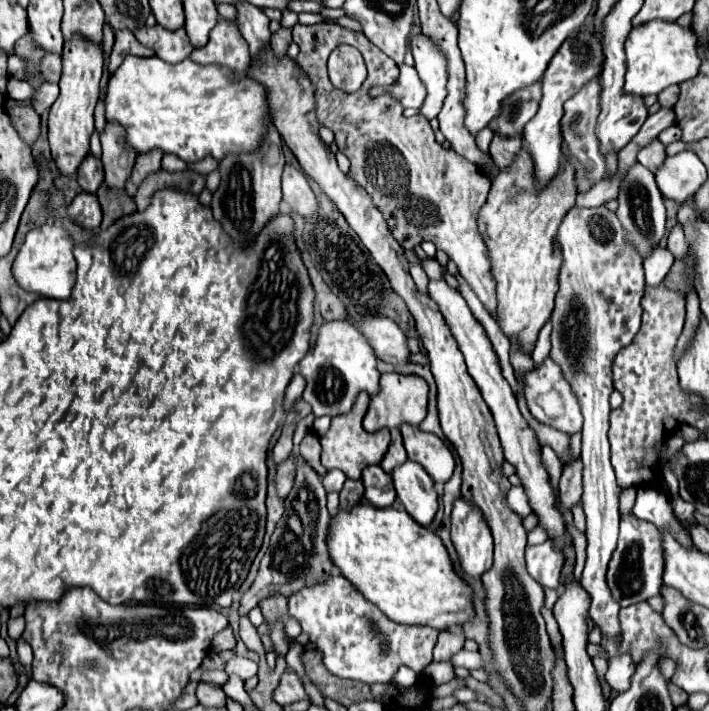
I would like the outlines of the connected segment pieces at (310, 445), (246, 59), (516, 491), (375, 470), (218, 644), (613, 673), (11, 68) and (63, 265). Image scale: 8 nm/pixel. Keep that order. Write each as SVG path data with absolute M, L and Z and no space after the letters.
M308 433L302 443L300 443L300 455L302 459L312 467L316 469L316 473L320 473L320 477L324 477L328 471L322 467L320 463L320 441L318 441L318 435L316 433Z
M218 19L218 25L212 29L208 45L204 49L195 49L190 55L200 65L218 63L224 67L232 67L232 71L242 77L246 75L246 69L250 67L250 53L248 43L244 41L242 33L236 27L236 21Z
M512 487L506 501L508 501L508 507L512 511L516 511L520 517L526 517L532 513L532 509L528 505L528 497L524 497L524 491L520 487Z
M380 465L366 467L362 471L362 481L366 487L364 497L374 505L374 507L390 507L396 499L396 491L392 485L392 477L380 469Z
M228 627L228 629L222 629L214 639L212 639L212 649L216 651L216 653L220 653L220 651L230 651L230 649L234 649L236 647L236 639L234 639L234 633L232 633L232 629Z
M630 653L619 657L610 657L608 671L606 671L606 683L616 691L624 691L630 687L632 673L634 673L634 661L632 661Z
M18 55L8 57L8 73L10 73L14 79L26 81L26 65L24 65L24 61L22 61Z
M44 223L32 229L26 235L26 241L22 243L12 265L12 275L16 277L16 283L22 289L34 291L42 297L68 299L76 281L76 259L72 255L72 247L72 239L68 237L68 233L64 233L64 227L58 223Z

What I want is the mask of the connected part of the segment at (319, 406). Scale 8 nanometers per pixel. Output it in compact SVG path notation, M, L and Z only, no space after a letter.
M330 321L320 327L316 345L308 357L300 361L300 373L306 377L304 401L310 403L312 413L320 415L342 415L348 413L358 397L358 393L366 391L374 397L380 389L380 373L376 369L374 349L368 345L366 337L352 325L352 321Z

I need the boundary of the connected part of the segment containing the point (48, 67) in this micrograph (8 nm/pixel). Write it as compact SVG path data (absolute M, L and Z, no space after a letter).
M46 53L46 57L42 59L42 65L40 65L40 71L42 71L42 79L46 83L58 83L60 73L62 73L62 55Z

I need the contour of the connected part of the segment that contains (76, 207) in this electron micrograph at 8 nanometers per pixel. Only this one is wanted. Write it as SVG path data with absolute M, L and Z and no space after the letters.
M78 193L68 205L68 217L72 217L76 225L84 225L84 229L98 229L102 221L102 211L96 195Z

